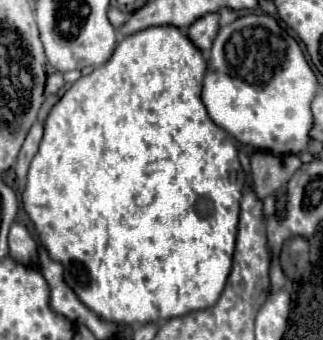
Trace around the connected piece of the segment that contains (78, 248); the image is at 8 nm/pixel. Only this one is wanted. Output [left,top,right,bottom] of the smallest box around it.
[22,26,244,324]

